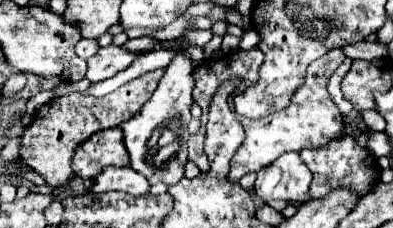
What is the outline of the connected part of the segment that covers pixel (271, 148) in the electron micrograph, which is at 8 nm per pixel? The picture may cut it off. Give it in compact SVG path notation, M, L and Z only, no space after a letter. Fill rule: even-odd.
M333 49L333 51L325 53L325 57L319 57L317 61L313 61L305 73L305 83L295 91L289 107L285 111L269 113L265 121L239 117L239 123L245 127L247 137L243 139L237 153L233 155L229 179L239 181L241 175L245 175L249 171L257 173L259 169L269 165L269 161L275 161L281 153L287 153L287 151L299 153L301 149L307 149L307 147L321 147L347 131L343 115L339 113L337 105L333 103L333 99L327 93L327 81L331 77L331 73L343 63L343 59L345 57L341 57L341 49Z

